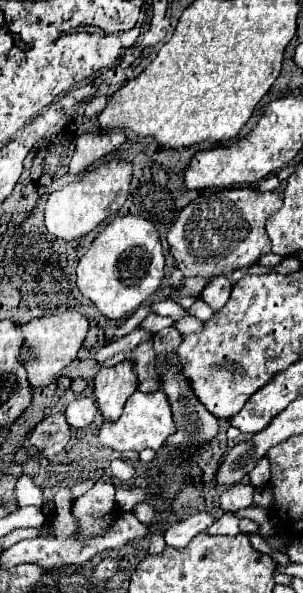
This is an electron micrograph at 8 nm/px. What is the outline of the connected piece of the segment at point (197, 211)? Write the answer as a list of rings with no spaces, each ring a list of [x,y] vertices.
[[[223,189],[203,193],[181,209],[167,233],[171,253],[183,273],[199,277],[227,275],[235,269],[247,269],[257,259],[271,251],[271,241],[265,233],[265,221],[281,207],[277,191],[257,189]]]

